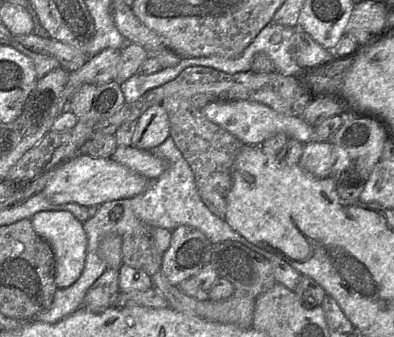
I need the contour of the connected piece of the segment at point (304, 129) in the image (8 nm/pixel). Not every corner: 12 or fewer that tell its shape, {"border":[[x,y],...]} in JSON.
{"border":[[217,101],[200,111],[245,145],[279,133],[319,142],[302,117],[258,102]]}

